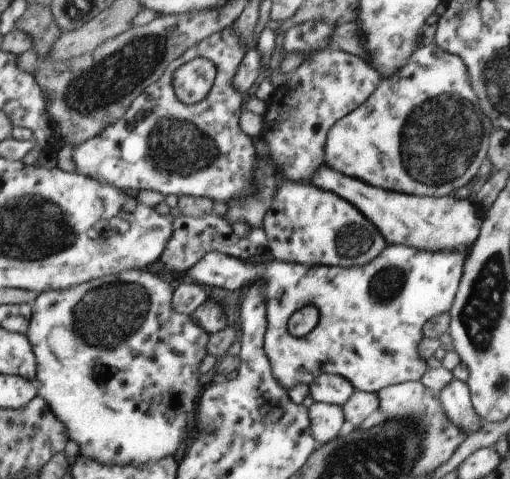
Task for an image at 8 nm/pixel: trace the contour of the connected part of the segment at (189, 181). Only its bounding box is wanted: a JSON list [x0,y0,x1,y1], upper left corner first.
[73,26,257,201]

